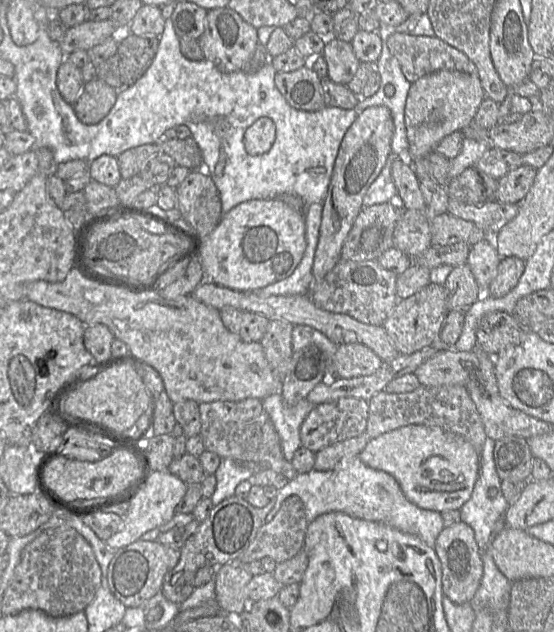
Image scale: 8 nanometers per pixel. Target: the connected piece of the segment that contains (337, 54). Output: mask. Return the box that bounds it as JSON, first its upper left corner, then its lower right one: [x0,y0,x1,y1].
[323,39,360,85]

